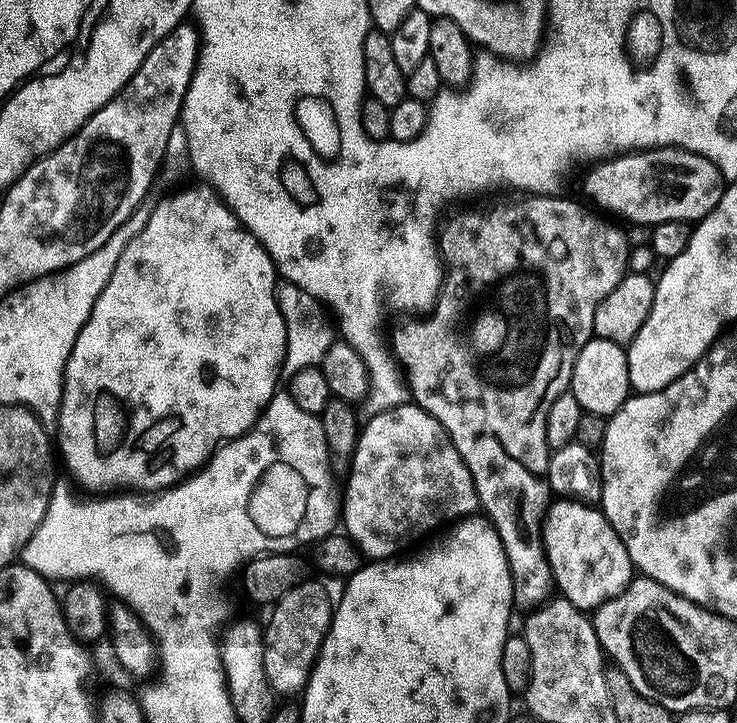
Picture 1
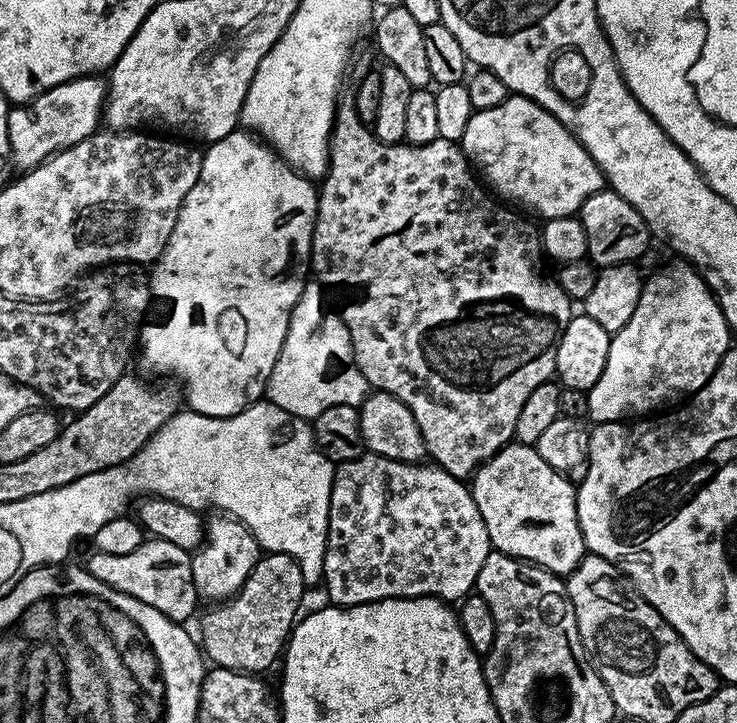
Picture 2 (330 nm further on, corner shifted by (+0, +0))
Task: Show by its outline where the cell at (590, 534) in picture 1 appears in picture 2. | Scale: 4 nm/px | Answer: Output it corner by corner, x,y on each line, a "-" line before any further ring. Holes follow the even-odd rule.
507,444
476,469
470,487
495,551
537,564
561,578
568,577
584,561
586,549
576,509
577,485
554,470
533,445

